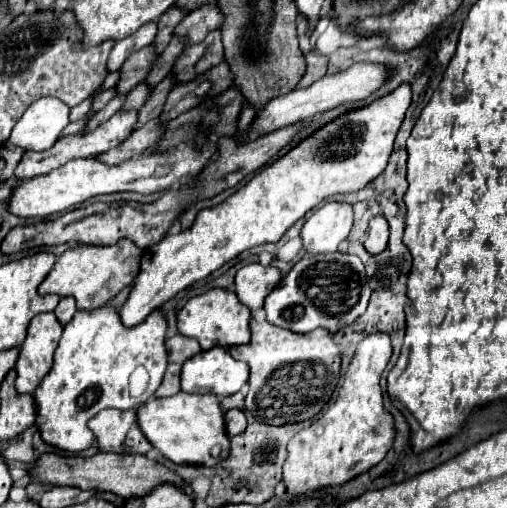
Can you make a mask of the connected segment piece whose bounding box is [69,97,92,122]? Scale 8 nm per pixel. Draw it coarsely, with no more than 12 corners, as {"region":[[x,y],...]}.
{"region":[[92,98],[71,108],[69,119],[75,122],[87,114]]}

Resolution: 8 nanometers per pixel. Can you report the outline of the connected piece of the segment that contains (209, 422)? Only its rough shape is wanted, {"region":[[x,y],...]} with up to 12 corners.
{"region":[[179,392],[137,408],[147,440],[173,464],[229,456],[219,398]]}

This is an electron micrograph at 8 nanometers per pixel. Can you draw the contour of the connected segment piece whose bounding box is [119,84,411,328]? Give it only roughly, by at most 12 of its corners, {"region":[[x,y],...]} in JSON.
{"region":[[409,84],[343,114],[147,248],[127,328],[377,178]]}

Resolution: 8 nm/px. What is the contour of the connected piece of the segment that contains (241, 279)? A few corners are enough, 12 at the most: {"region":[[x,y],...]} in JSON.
{"region":[[247,264],[235,276],[235,294],[247,308],[263,308],[279,284],[273,264]]}

